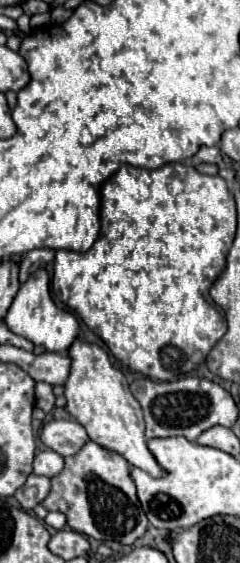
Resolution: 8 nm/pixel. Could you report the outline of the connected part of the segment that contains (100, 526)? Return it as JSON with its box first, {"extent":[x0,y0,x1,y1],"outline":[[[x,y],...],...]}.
{"extent":[41,441,149,545],"outline":[[[89,441],[77,455],[65,457],[65,467],[51,479],[51,491],[41,505],[47,511],[61,511],[73,531],[97,541],[119,541],[121,545],[133,545],[149,527],[131,479],[131,465],[121,455],[101,449],[93,441]]]}

